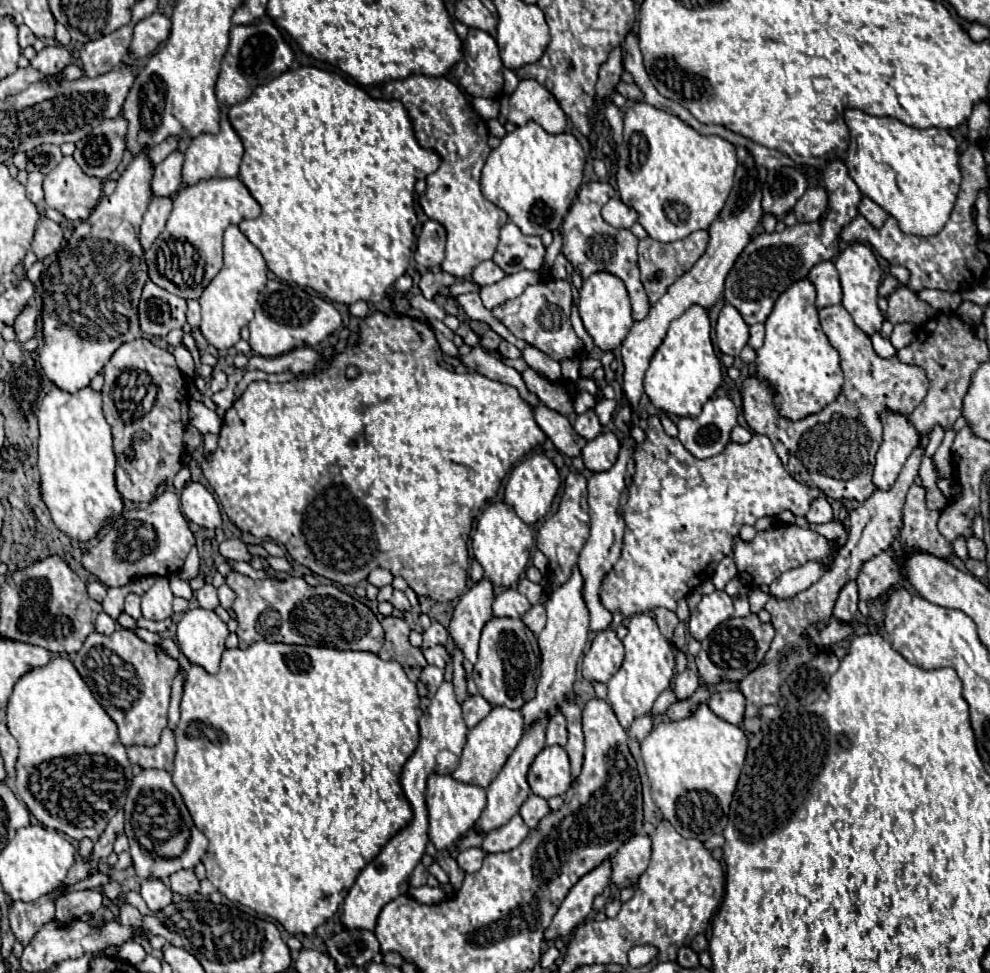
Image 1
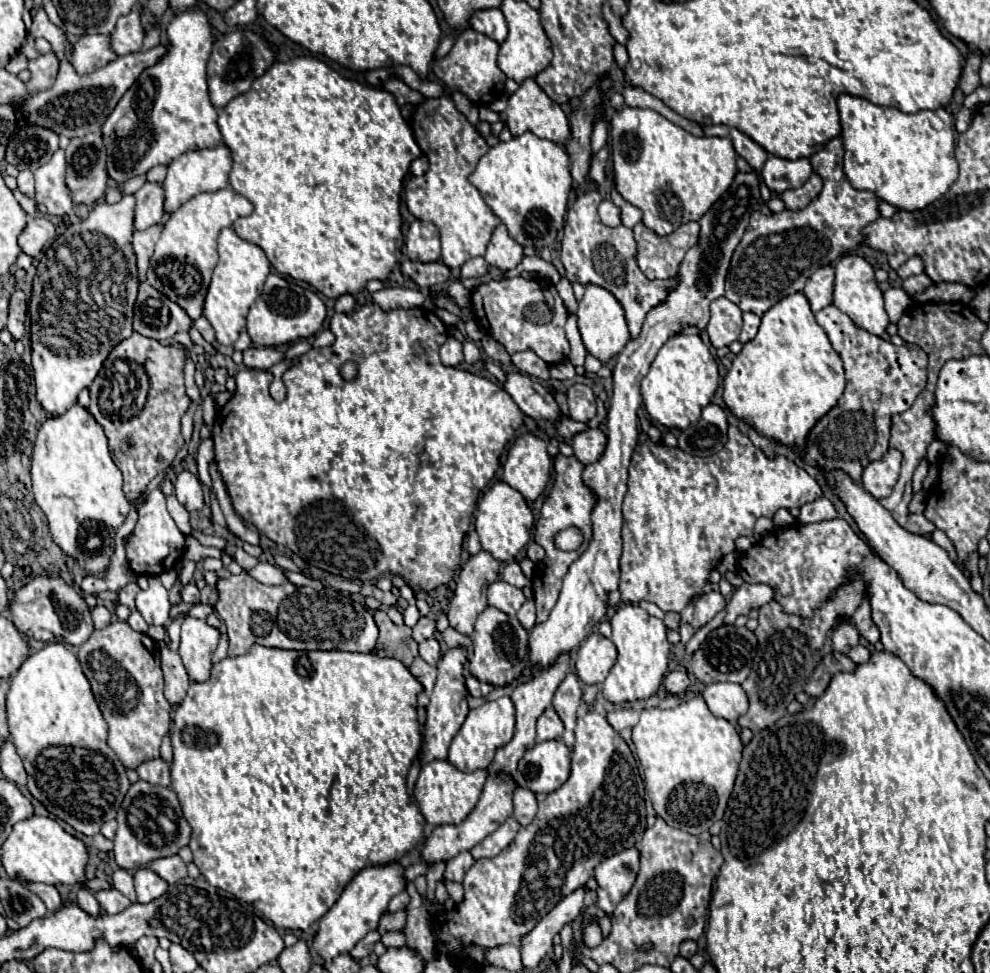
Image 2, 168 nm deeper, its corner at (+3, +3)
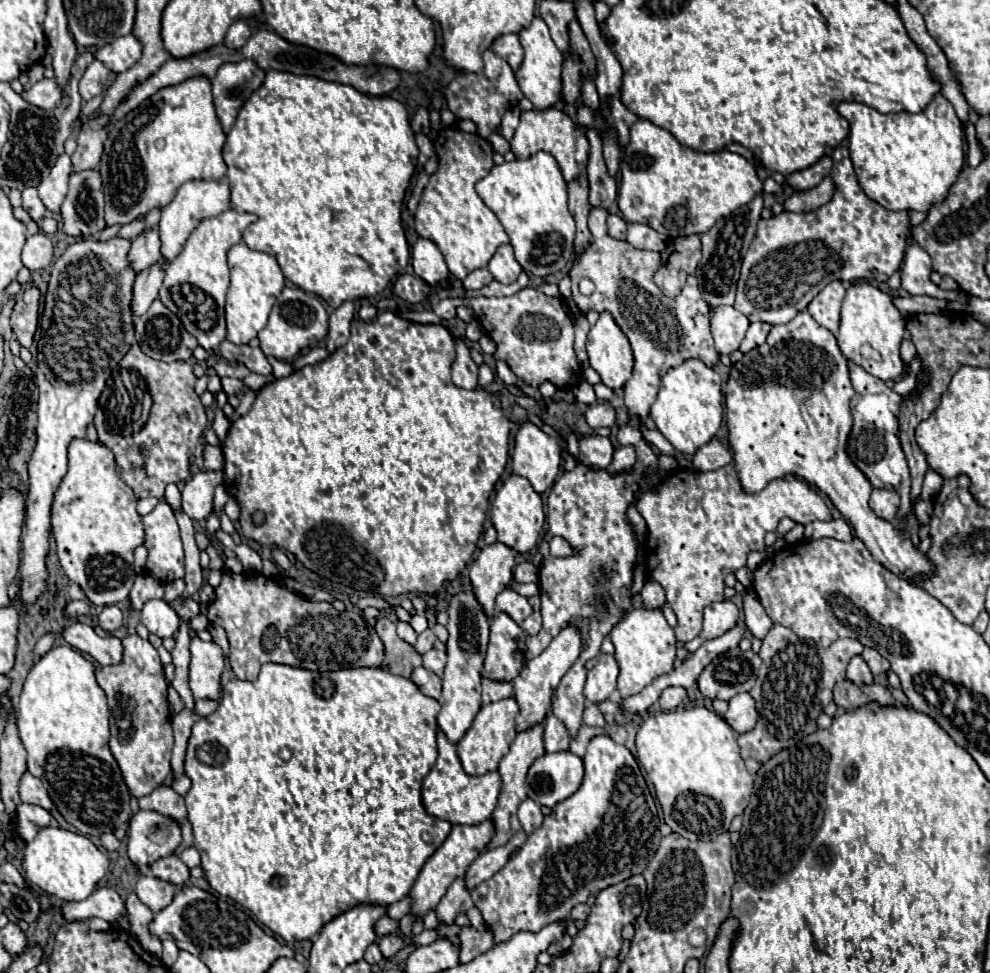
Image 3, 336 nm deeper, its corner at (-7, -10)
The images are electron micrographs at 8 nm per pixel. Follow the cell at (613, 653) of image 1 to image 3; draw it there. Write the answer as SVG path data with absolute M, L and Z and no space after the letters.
M600 655L598 663L588 671L584 697L592 703L602 703L616 695L616 677L618 677L618 663L614 655Z

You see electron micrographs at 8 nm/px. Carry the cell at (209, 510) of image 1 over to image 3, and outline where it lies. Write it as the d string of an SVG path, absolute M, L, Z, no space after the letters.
M202 471L192 475L182 489L182 509L190 519L206 519L212 513L214 489L224 481L222 471Z

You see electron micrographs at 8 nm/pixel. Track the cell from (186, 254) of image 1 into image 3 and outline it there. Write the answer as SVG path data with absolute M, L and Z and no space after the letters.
M228 209L216 217L204 219L194 233L188 237L184 251L172 261L166 263L164 285L160 287L160 301L182 319L182 325L190 335L196 337L198 345L206 351L214 351L218 355L220 343L226 339L226 319L224 319L224 303L228 289L228 249L242 241L244 229L254 223L258 217L252 213L238 213Z

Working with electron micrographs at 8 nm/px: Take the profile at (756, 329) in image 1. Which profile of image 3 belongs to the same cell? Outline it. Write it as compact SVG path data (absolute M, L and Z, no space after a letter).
M750 323L748 331L746 331L746 337L740 343L740 351L748 353L750 349L762 345L766 341L766 337L768 337L768 331L770 331L768 323Z

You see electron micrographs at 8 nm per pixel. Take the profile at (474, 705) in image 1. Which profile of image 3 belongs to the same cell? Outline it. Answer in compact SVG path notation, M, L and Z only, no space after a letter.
M482 679L482 703L494 703L500 699L510 697L512 691L512 683L498 683L492 679Z

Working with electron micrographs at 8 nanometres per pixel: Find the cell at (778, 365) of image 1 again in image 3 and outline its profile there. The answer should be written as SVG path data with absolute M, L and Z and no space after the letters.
M808 311L798 313L790 323L774 325L772 331L768 333L766 345L754 347L752 351L744 353L744 357L730 367L724 397L726 397L728 441L742 491L756 493L762 491L766 483L772 479L784 477L788 473L798 475L830 497L834 507L854 527L856 537L886 569L890 569L892 573L900 575L906 581L910 581L918 573L928 575L934 569L932 563L926 559L926 555L920 553L916 545L910 541L910 535L902 533L892 523L876 517L868 507L872 485L866 479L866 475L862 475L862 471L858 471L858 467L850 463L850 457L846 455L846 439L852 427L850 399L854 397L846 357L838 349L834 335L826 327L816 323Z

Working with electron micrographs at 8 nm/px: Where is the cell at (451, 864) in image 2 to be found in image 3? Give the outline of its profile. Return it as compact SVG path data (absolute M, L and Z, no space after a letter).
M458 877L446 891L446 895L440 899L438 907L436 907L436 915L440 923L454 923L456 915L466 913L470 907L474 907L470 891L464 885L464 879Z

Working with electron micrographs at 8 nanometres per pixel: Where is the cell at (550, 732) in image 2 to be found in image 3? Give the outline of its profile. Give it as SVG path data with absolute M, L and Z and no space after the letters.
M550 713L544 721L544 747L546 747L546 751L548 753L566 751L568 745L570 745L570 733L566 731L564 723Z

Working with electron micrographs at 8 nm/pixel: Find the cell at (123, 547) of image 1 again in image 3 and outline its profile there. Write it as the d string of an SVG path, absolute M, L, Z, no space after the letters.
M160 501L152 513L142 517L146 531L148 561L146 571L162 583L172 583L184 577L184 549L180 541L178 523L166 501Z

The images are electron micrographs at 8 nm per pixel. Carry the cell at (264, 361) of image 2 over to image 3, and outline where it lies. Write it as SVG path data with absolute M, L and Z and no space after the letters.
M224 341L220 345L222 357L226 361L232 363L232 359L244 363L252 373L260 373L260 375L270 375L272 373L272 365L268 363L268 359L264 357L260 347L250 347L250 345L234 345L230 341Z

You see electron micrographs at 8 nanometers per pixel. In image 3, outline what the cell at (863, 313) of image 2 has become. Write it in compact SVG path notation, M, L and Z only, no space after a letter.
M866 281L852 283L846 289L846 299L842 303L842 321L840 321L840 333L838 333L838 345L842 353L866 369L870 375L886 381L886 379L900 379L904 371L904 363L900 359L900 343L904 339L904 317L894 307L892 299L880 291L878 287L872 287Z

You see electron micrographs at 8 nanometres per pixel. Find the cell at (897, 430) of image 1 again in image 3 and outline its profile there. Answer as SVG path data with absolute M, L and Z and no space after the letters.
M872 489L870 495L870 509L884 521L894 521L894 515L898 511L900 497L894 489Z

